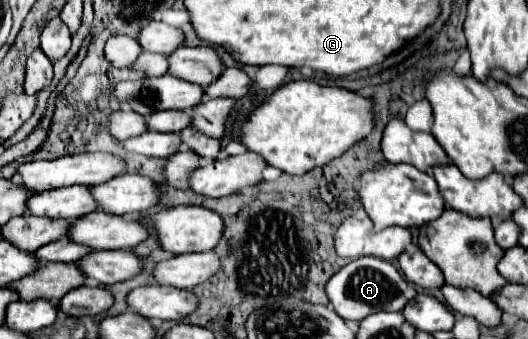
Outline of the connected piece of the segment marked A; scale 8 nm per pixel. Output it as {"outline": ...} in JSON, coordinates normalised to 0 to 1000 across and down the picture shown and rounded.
{"outline":[[[680,758],[657,776],[619,835],[619,876],[631,912],[650,941],[665,947],[684,947],[714,917],[759,917],[786,870],[790,870],[786,847],[771,823],[763,823],[752,788],[714,758]]]}

